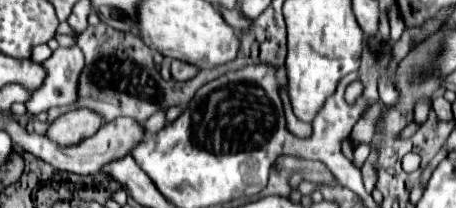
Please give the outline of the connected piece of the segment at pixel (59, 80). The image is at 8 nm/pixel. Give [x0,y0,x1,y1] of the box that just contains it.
[26,45,84,115]

